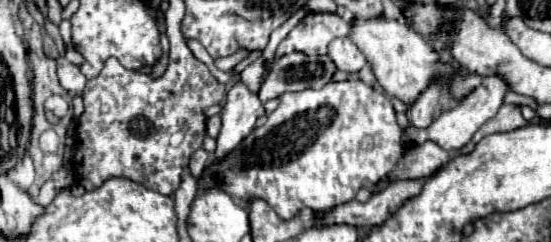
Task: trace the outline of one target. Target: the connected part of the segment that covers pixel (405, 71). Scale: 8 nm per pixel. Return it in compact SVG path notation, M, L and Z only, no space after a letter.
M375 17L371 21L355 19L349 37L355 41L355 45L359 45L367 61L371 61L373 73L385 93L401 99L405 105L413 105L433 81L447 83L449 97L457 101L463 101L463 97L467 97L481 83L479 75L461 73L461 69L449 65L433 45L429 45L417 31L413 31L413 27L407 27L401 21L389 21L385 17Z

